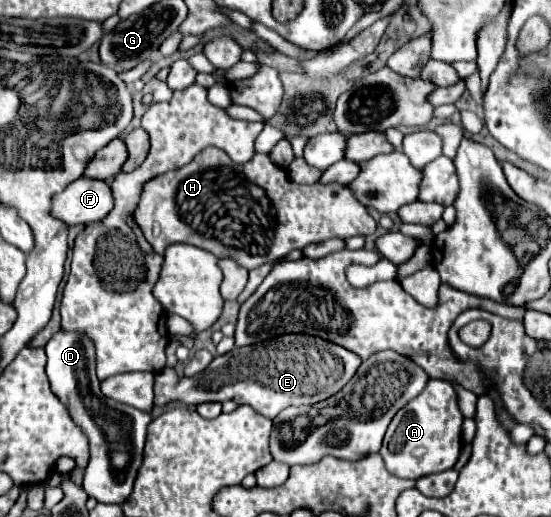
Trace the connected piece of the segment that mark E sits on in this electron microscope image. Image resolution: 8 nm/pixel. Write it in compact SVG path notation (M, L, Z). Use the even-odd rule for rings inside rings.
M282 335L274 341L250 347L234 347L230 353L214 357L212 363L194 377L178 379L176 371L166 367L156 375L154 393L156 405L168 401L182 401L186 405L200 405L208 401L236 401L250 405L260 415L274 419L290 405L314 405L338 393L358 371L362 359L344 347L322 341L310 335ZM224 381L234 381L226 383Z

